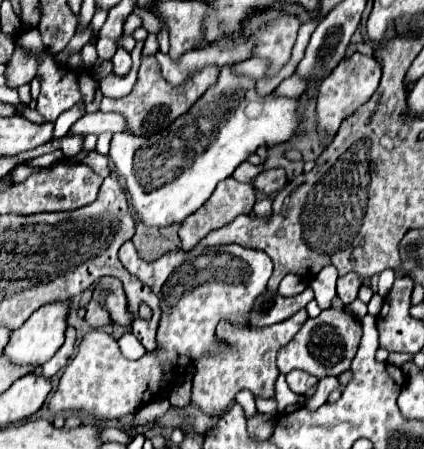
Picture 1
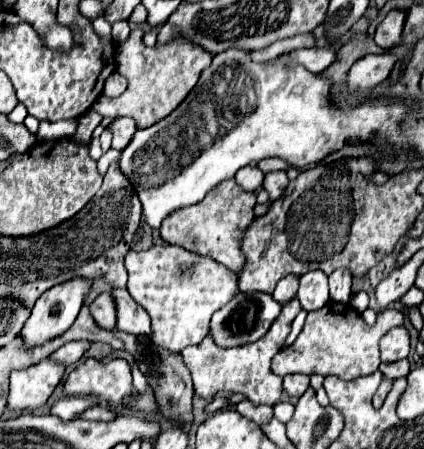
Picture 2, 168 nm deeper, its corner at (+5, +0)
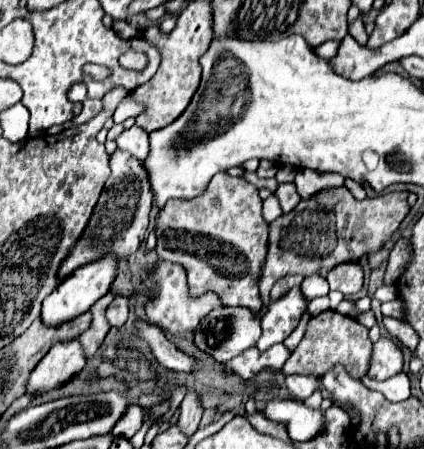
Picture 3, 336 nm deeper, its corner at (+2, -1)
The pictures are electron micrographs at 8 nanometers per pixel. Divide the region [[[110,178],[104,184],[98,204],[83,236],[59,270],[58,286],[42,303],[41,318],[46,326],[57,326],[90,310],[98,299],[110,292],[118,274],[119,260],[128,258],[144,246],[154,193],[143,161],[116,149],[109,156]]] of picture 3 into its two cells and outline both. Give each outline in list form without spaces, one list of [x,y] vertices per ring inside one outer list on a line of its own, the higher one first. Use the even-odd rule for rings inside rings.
[[[120,148],[109,156],[109,167],[111,167],[110,178],[104,184],[98,204],[96,204],[83,236],[80,237],[74,250],[60,266],[59,280],[68,277],[78,267],[97,261],[104,255],[115,254],[121,260],[128,258],[137,249],[144,246],[149,224],[148,215],[150,215],[154,202],[148,170],[143,165],[143,161],[126,151],[121,151]]]
[[[115,254],[104,255],[97,261],[82,265],[72,271],[68,277],[59,280],[58,286],[42,303],[41,318],[46,326],[57,326],[61,322],[70,321],[70,318],[77,317],[90,310],[98,299],[110,292],[112,282],[118,274],[119,257]]]

